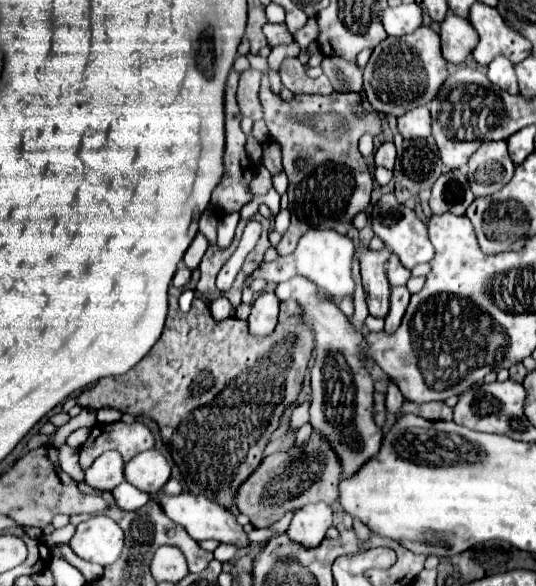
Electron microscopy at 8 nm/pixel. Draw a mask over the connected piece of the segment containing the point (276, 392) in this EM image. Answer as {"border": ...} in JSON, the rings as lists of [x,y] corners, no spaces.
{"border":[[[170,288],[170,308],[168,308],[168,318],[166,318],[166,326],[164,326],[164,332],[160,336],[160,340],[152,346],[152,350],[132,368],[132,372],[126,372],[124,376],[114,376],[114,378],[102,378],[96,382],[96,386],[84,390],[80,396],[78,396],[78,404],[82,408],[88,408],[88,410],[98,410],[98,408],[116,408],[120,412],[130,412],[130,414],[146,414],[150,418],[154,418],[160,426],[160,432],[162,432],[162,440],[168,448],[168,452],[172,454],[174,462],[178,464],[186,484],[188,484],[188,490],[194,492],[194,494],[206,494],[208,498],[216,500],[218,504],[222,506],[230,506],[232,500],[234,500],[234,494],[238,490],[238,486],[256,470],[256,466],[262,462],[262,452],[264,452],[264,446],[268,444],[268,438],[270,434],[278,428],[278,422],[280,422],[280,416],[284,412],[284,408],[288,404],[292,404],[302,388],[302,380],[304,380],[304,372],[306,372],[306,366],[308,366],[308,360],[310,360],[310,352],[314,348],[314,342],[312,342],[312,332],[304,326],[302,322],[302,316],[300,316],[300,306],[294,304],[294,300],[286,300],[280,304],[280,322],[276,326],[276,330],[270,334],[270,336],[264,336],[264,338],[256,338],[248,332],[248,324],[244,320],[238,320],[234,316],[222,320],[222,322],[216,322],[210,314],[210,308],[208,304],[202,300],[202,298],[194,298],[192,302],[192,308],[188,314],[182,314],[180,308],[178,308],[178,296],[182,294],[178,288]]]}

